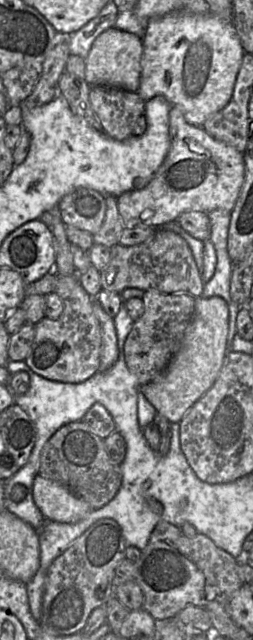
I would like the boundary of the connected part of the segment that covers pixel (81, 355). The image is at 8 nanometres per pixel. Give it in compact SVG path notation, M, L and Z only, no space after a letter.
M56 274L54 292L61 298L64 309L56 320L44 317L35 324L35 336L30 353L24 360L38 375L52 381L81 383L99 371L102 335L93 312L93 297L82 287L79 274Z

